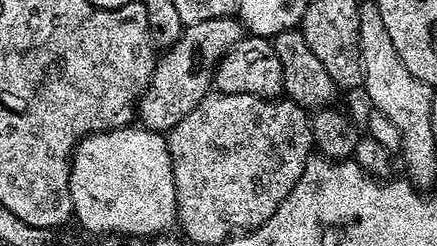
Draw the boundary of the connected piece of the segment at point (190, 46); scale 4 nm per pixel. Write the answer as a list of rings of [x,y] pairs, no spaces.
[[[216,17],[186,24],[181,31],[181,38],[169,49],[156,58],[153,77],[141,96],[135,110],[141,117],[140,124],[157,133],[168,134],[175,128],[179,119],[184,119],[189,112],[195,111],[199,103],[213,89],[213,72],[217,65],[246,36],[247,30],[235,17]]]

